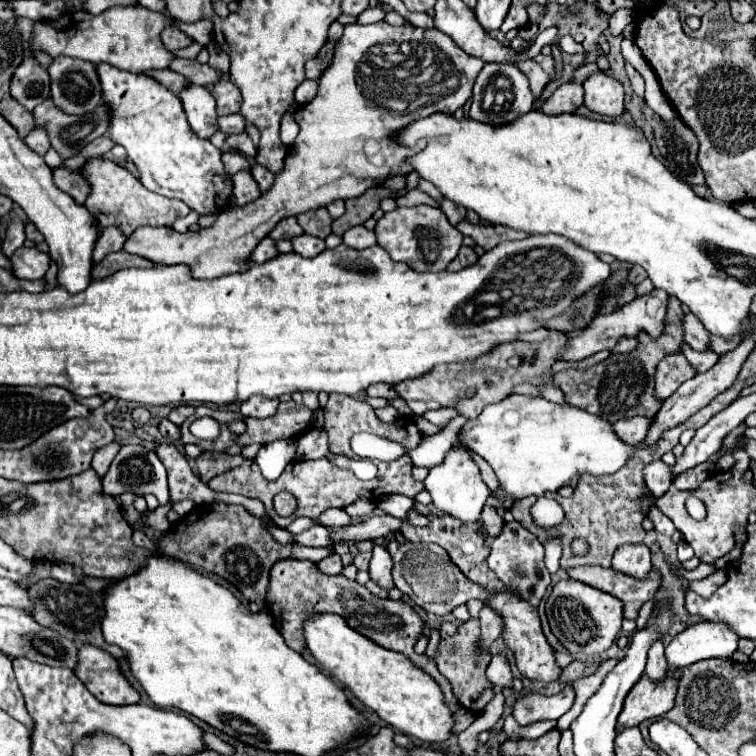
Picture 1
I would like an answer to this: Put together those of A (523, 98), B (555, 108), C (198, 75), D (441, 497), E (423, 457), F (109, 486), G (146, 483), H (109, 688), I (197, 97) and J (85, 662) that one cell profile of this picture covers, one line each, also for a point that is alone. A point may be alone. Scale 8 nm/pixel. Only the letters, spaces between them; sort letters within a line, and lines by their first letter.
A
B
C
D
E
F G
H J
I

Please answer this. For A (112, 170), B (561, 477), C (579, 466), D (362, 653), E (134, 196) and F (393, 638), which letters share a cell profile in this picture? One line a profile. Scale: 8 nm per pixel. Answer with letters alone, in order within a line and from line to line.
A E
B C
D
F

